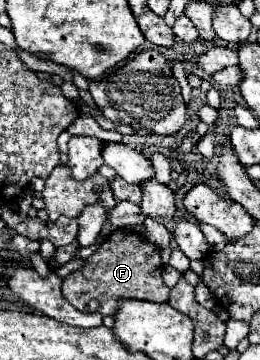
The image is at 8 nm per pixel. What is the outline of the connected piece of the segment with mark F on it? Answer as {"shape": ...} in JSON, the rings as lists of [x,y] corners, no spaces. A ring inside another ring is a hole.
{"shape":[[[113,232],[101,248],[87,258],[85,266],[71,272],[63,280],[63,296],[83,312],[101,312],[103,316],[113,316],[119,310],[121,300],[149,300],[167,302],[169,288],[161,280],[161,250],[153,246],[147,238],[135,232]]]}

